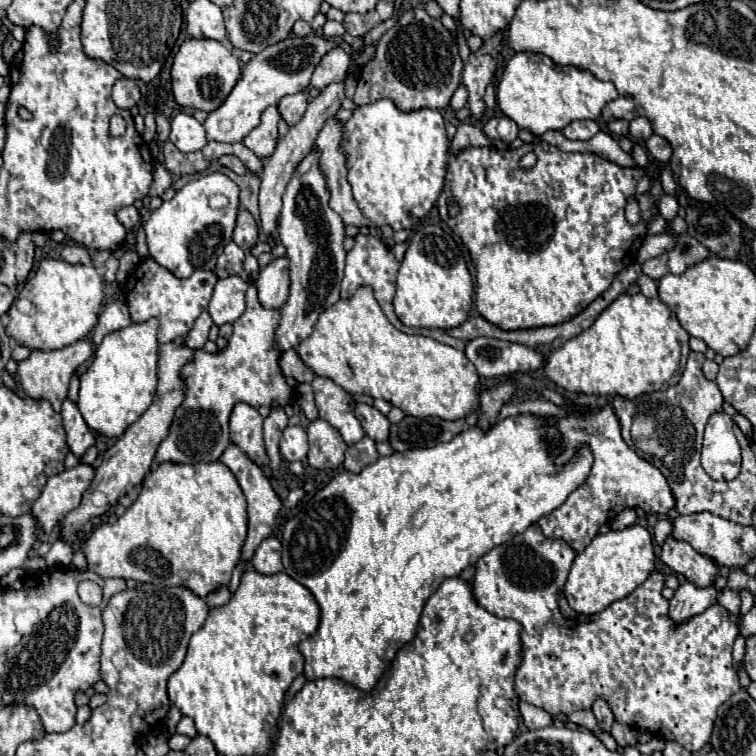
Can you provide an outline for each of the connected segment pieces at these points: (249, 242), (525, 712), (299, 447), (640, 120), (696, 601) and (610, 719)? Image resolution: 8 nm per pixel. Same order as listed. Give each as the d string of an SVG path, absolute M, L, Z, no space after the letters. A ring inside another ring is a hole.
M240 205L238 221L236 221L236 229L234 229L234 243L238 247L242 247L244 251L250 251L254 247L256 239L258 239L258 225L256 225L254 217L248 213L248 209Z
M520 703L520 713L522 713L524 725L528 729L542 729L552 723L550 713L546 713L544 709L538 709L536 705L530 705L530 703Z
M288 425L280 437L280 453L288 461L306 461L308 441L306 431L300 425Z
M636 117L630 121L630 137L638 143L644 143L652 135L652 125L646 117Z
M684 581L670 599L670 617L676 623L682 623L688 617L700 615L702 611L716 603L716 593L718 591L714 585L698 587L692 581Z
M598 699L598 701L594 703L592 711L594 711L596 719L598 719L598 727L600 727L602 731L610 733L610 727L612 727L612 723L614 723L614 715L612 715L612 711L610 711L608 703L606 703L606 701L602 701L602 699Z

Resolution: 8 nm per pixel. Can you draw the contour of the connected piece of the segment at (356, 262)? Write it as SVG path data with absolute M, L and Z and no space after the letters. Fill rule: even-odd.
M358 233L358 235L354 237L354 247L352 247L352 251L348 251L348 255L346 255L346 269L344 269L342 293L340 293L340 295L342 295L342 299L350 299L358 287L366 285L366 287L370 287L370 289L374 291L376 301L380 303L380 307L382 307L382 311L386 313L388 321L390 321L396 329L400 329L400 331L404 331L404 333L410 333L410 335L426 335L426 337L432 337L432 339L436 339L436 341L440 341L440 343L446 343L446 345L450 345L450 347L454 347L454 349L464 351L464 345L466 345L464 341L454 339L454 337L450 337L448 333L444 333L444 331L440 331L440 329L414 329L414 327L406 327L406 325L400 323L400 319L396 317L394 307L392 307L398 269L400 269L400 263L394 259L392 251L390 251L386 245L382 245L382 243L380 243L376 237L372 237L372 235L360 235L360 233Z

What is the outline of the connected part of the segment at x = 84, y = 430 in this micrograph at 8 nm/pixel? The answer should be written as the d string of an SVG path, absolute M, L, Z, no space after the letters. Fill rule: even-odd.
M68 399L62 403L62 413L60 415L62 415L62 421L64 421L64 429L66 429L68 449L76 457L82 457L86 453L86 449L96 443L94 435L90 433L90 427L82 419L82 415L78 411L78 405L68 401Z

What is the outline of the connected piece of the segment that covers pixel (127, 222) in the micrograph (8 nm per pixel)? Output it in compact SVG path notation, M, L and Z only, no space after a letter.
M124 207L124 209L120 209L116 215L118 215L120 223L122 223L126 229L134 229L134 231L136 231L136 229L138 229L138 225L142 223L136 207Z

